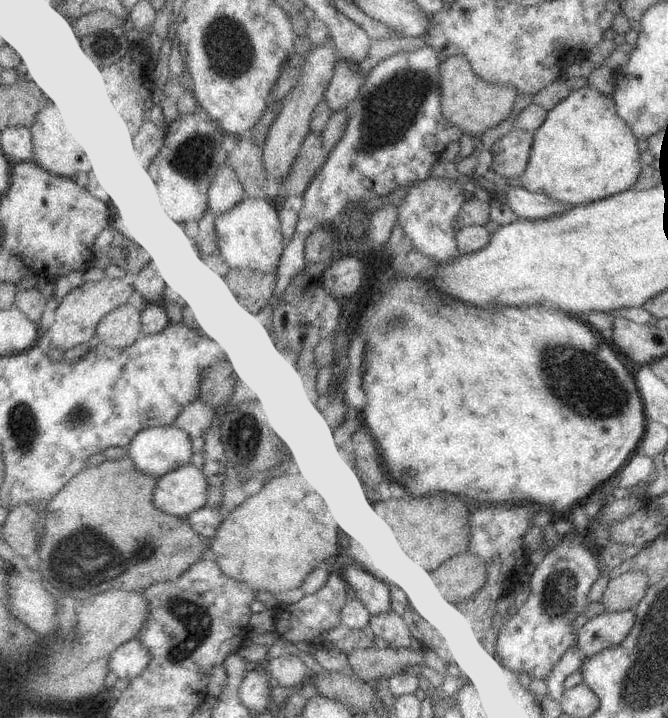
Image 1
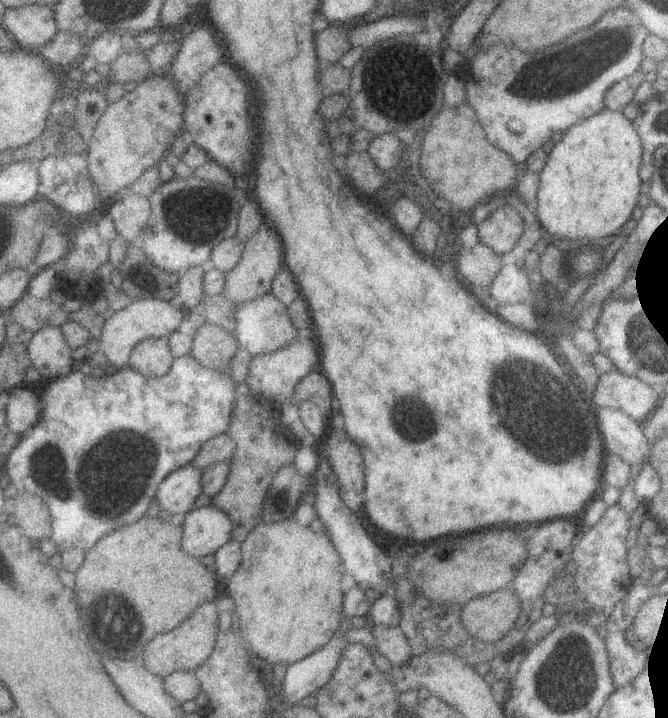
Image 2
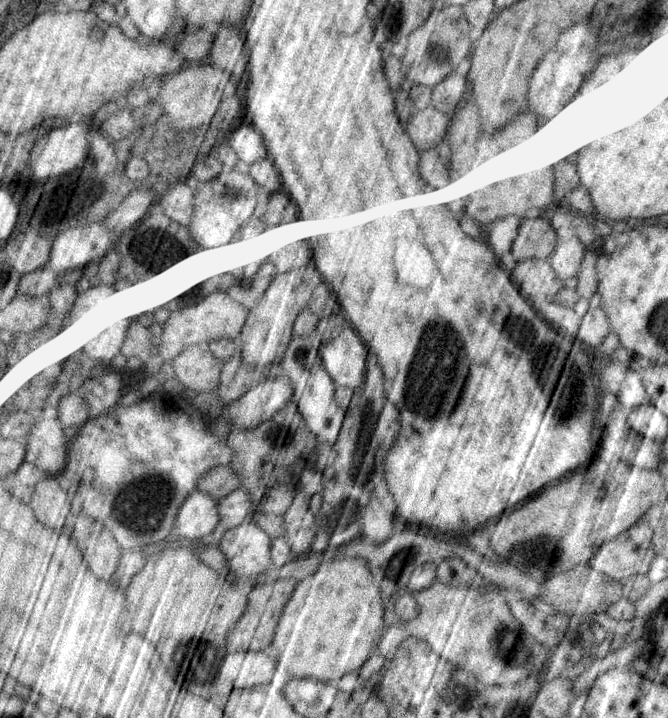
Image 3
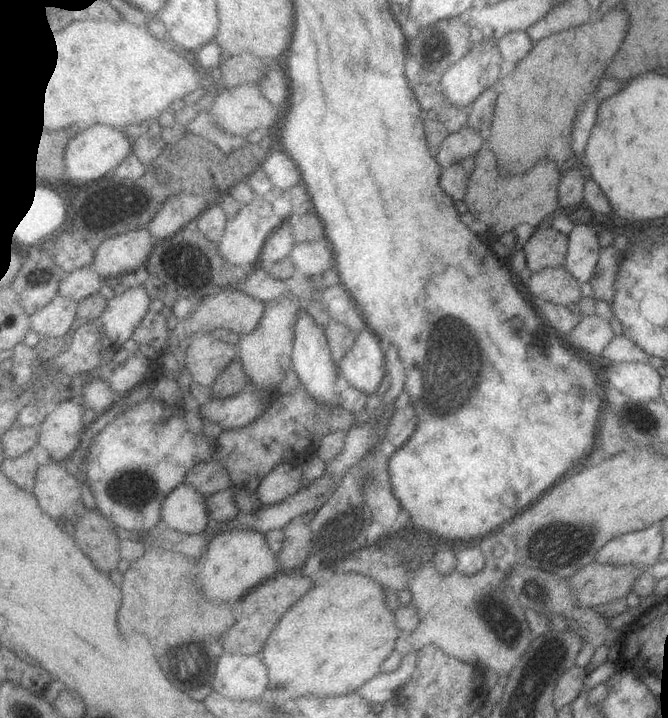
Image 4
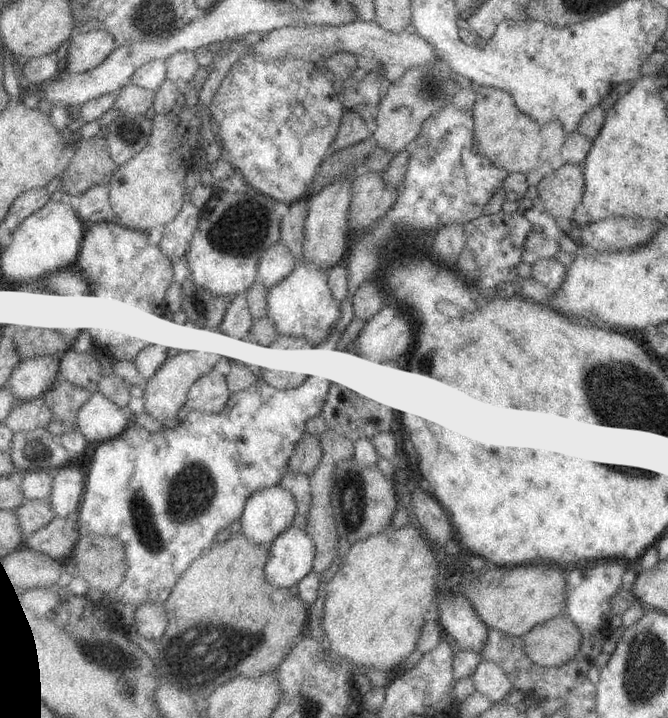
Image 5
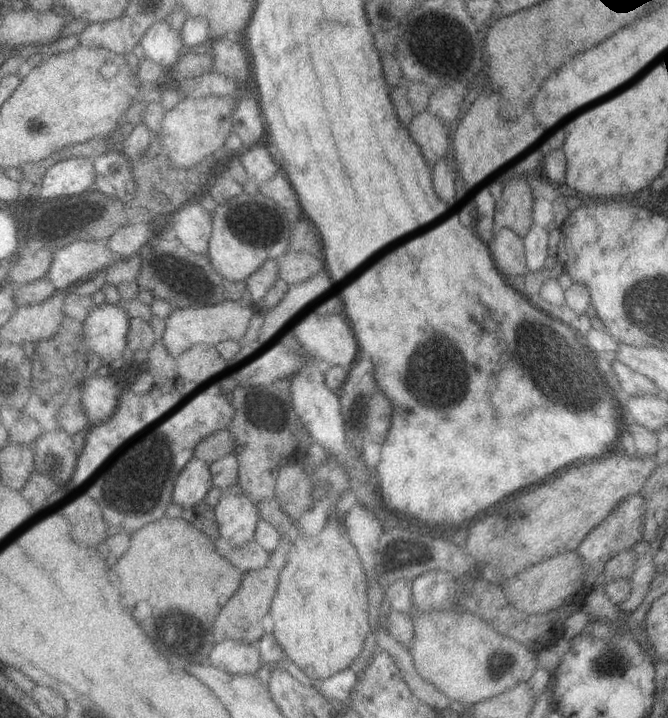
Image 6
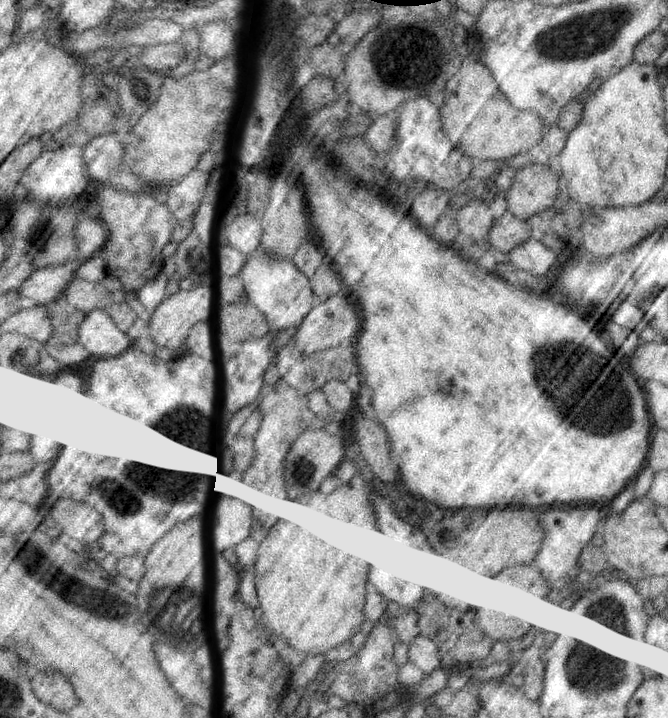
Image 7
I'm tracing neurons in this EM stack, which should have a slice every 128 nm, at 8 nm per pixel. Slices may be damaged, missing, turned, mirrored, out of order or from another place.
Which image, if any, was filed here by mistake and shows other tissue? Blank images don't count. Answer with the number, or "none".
none

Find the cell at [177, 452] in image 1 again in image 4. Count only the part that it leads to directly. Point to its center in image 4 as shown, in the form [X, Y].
[185, 510]

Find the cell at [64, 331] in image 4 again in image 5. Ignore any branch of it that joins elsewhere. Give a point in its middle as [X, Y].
[29, 416]

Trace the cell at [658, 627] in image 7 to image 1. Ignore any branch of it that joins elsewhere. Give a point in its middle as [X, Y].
[606, 630]

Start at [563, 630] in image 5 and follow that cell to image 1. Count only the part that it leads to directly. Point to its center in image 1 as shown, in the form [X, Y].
[457, 580]

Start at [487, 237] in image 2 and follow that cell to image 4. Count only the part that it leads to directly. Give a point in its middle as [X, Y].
[546, 249]

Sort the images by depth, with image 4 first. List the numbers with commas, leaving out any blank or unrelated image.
4, 3, 6, 2, 7, 5, 1

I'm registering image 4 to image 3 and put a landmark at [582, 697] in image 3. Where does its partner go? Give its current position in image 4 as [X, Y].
[575, 690]

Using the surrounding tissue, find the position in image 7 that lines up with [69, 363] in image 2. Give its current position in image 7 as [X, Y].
[127, 343]

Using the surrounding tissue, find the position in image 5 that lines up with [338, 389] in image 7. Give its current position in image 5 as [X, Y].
[382, 444]

